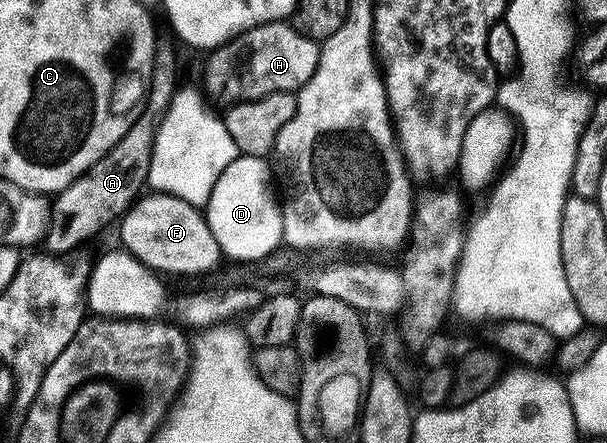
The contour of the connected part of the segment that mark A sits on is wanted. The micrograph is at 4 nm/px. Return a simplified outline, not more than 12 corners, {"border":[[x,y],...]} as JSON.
{"border":[[129,125],[54,196],[46,250],[61,257],[122,220],[147,183],[151,143]]}

